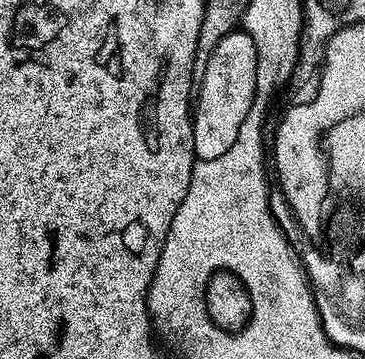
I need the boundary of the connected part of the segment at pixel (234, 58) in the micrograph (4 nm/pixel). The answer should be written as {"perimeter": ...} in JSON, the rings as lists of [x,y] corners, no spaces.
{"perimeter":[[[244,29],[232,31],[216,43],[206,56],[193,105],[192,147],[197,159],[210,160],[227,153],[239,135],[239,128],[254,103],[258,54],[255,41]]]}

